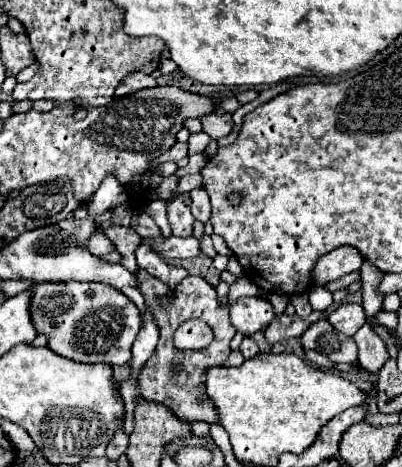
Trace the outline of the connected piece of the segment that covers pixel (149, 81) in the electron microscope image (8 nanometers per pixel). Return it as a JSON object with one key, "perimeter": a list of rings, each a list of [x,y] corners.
{"perimeter":[[[132,71],[132,75],[126,75],[122,81],[120,81],[120,87],[116,87],[116,95],[122,97],[122,95],[130,95],[138,89],[144,89],[144,87],[156,87],[156,81],[154,77],[150,75],[144,75],[142,71]]]}

